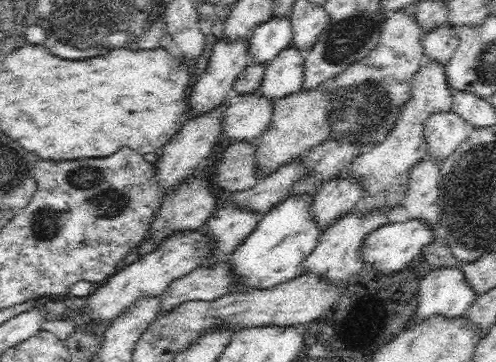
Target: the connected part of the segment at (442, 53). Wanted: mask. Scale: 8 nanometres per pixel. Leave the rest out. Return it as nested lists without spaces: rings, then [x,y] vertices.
[[[448,23],[437,26],[435,30],[424,32],[422,44],[427,59],[435,59],[445,67],[459,45],[457,28]]]

